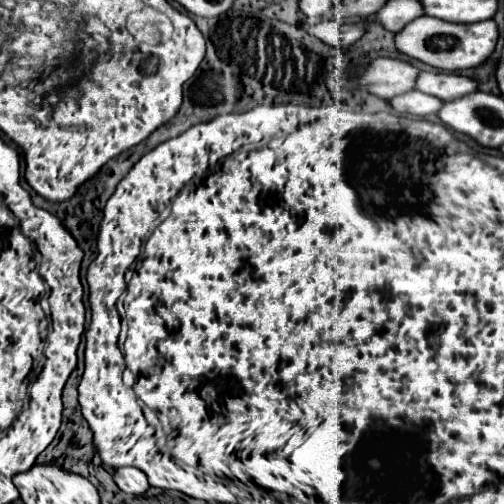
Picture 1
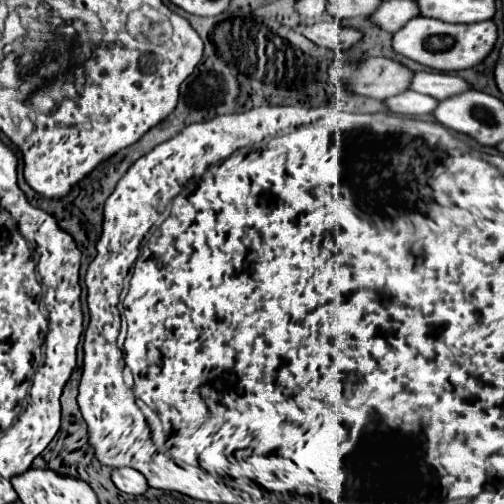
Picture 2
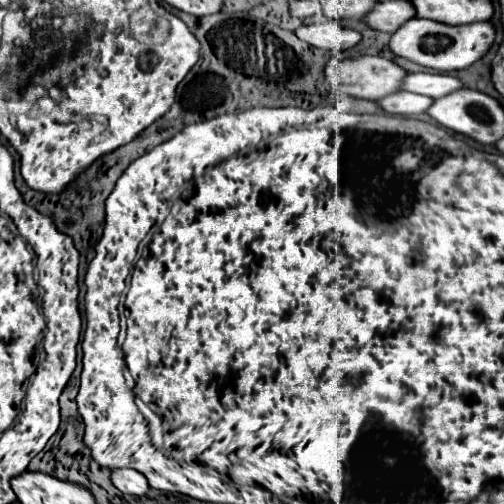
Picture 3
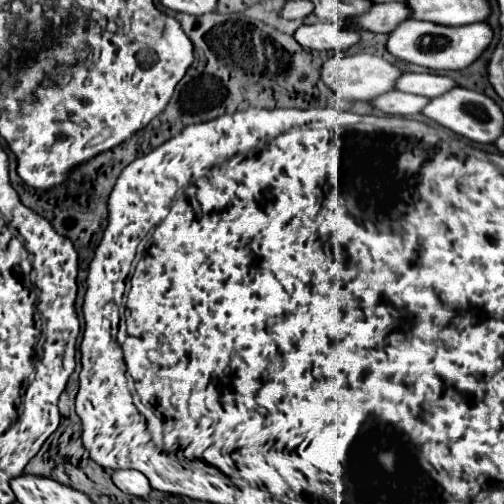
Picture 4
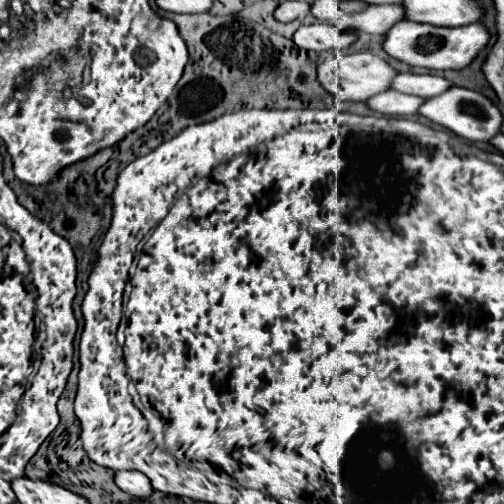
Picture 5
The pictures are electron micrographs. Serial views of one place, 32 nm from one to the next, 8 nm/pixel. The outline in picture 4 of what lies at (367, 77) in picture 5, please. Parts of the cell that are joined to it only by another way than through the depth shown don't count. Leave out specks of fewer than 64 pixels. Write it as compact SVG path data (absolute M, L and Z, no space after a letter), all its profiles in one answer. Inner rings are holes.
M366 52L352 54L352 56L334 56L322 66L322 72L320 72L322 82L330 86L344 100L372 100L384 92L390 92L394 90L396 76L400 74L402 72L394 64Z

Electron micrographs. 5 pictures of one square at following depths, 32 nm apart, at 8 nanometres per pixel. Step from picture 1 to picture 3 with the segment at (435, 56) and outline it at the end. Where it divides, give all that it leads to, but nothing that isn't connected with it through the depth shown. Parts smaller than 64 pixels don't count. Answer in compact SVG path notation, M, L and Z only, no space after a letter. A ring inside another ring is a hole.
M408 20L404 22L390 38L390 50L396 56L402 56L414 64L438 70L438 72L452 72L464 70L480 60L494 42L494 26L490 22L474 22L466 26L448 26L432 20Z

